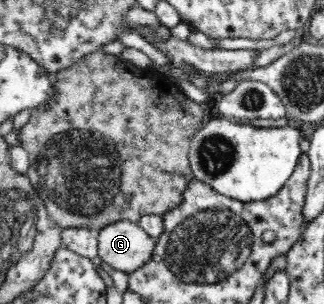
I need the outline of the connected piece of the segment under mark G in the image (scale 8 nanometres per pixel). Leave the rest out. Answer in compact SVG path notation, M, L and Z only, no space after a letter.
M119 220L99 230L98 257L106 267L130 274L143 267L152 259L156 240L152 238L138 223L131 220Z

